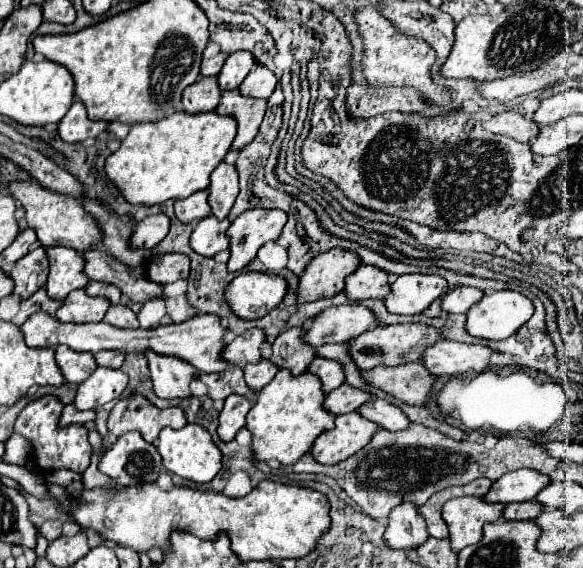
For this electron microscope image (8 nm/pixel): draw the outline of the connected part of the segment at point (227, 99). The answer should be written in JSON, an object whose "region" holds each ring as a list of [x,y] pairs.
{"region":[[[238,90],[222,94],[220,104],[216,106],[216,114],[232,116],[238,122],[238,134],[232,142],[232,150],[242,150],[244,146],[248,146],[248,142],[252,142],[262,124],[264,110],[266,100],[244,98]]]}

